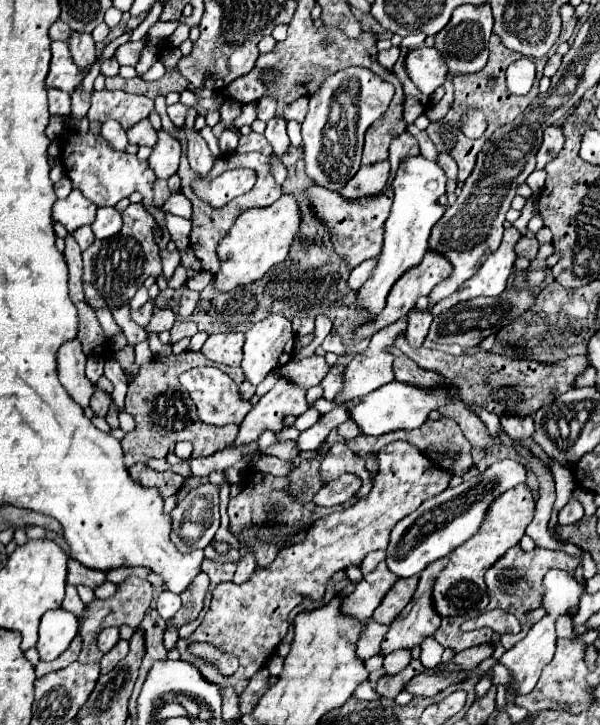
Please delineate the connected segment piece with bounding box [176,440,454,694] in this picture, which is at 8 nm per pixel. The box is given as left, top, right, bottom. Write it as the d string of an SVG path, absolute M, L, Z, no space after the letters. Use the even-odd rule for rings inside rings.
M400 440L384 446L384 450L380 450L378 454L378 462L380 470L374 478L374 488L368 494L368 498L358 500L354 506L346 510L336 510L316 520L302 542L290 546L288 550L282 550L280 556L276 556L276 560L264 570L260 570L258 566L244 584L218 584L212 592L212 604L202 624L190 638L178 638L176 650L180 652L180 658L200 666L200 672L206 680L220 686L232 686L236 694L242 694L250 678L260 668L264 668L266 660L274 654L274 650L286 636L290 626L290 610L296 604L300 604L304 596L320 600L318 594L324 596L326 584L334 572L344 570L348 566L360 566L368 552L384 550L388 546L388 538L396 522L414 512L424 500L446 490L454 476L446 470L440 470L440 466L436 466L436 462L432 462L428 456L420 454L416 446L410 446L408 442ZM190 642L212 642L220 650L238 656L238 672L234 672L232 676L220 674L214 662L194 656L188 650Z

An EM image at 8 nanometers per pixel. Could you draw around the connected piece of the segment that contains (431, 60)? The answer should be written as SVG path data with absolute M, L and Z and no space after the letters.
M426 46L410 50L404 60L404 68L408 70L408 78L424 94L432 94L438 86L442 86L448 70L440 52Z

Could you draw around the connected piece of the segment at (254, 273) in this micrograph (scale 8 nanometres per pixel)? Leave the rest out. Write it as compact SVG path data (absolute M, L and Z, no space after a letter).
M282 194L272 206L266 208L250 208L242 212L218 246L218 258L222 262L220 272L216 274L216 288L226 292L236 288L238 284L250 284L260 280L272 266L286 260L292 242L298 236L302 222L302 212L294 194Z

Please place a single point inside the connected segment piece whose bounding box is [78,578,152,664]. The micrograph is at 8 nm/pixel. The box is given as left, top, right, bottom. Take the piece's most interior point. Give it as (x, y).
(129, 604)

